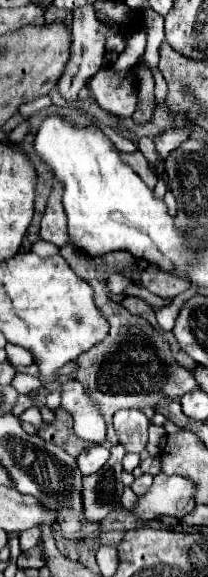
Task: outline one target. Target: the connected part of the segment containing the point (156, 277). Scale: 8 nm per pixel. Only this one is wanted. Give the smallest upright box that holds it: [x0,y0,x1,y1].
[141,266,191,300]

